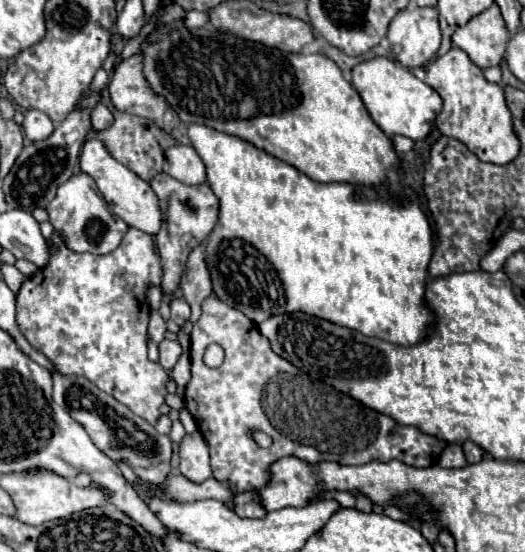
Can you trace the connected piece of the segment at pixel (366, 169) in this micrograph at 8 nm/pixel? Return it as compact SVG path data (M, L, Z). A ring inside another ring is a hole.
M212 26L194 28L194 34L186 28L172 30L158 36L158 40L150 42L140 52L144 58L142 72L152 94L162 96L168 106L178 112L184 124L204 124L238 136L266 154L294 166L316 182L352 182L374 186L384 182L386 170L396 168L398 164L390 136L374 124L358 92L342 78L340 68L324 54L288 54L224 30L212 30Z

